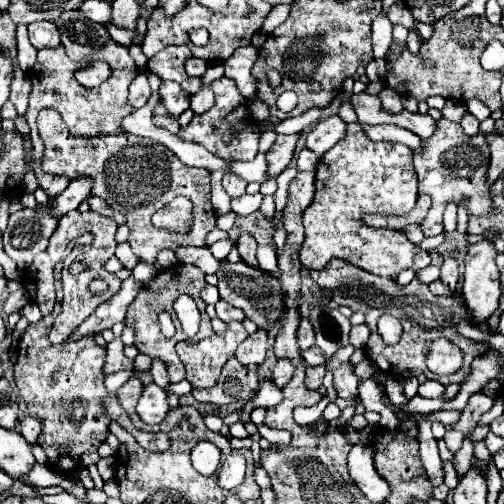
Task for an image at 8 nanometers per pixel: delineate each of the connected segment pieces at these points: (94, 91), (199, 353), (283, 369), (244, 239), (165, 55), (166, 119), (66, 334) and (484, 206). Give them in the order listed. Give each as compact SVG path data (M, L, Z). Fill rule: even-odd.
M114 42L106 44L106 52L102 52L102 60L106 60L112 68L110 78L96 88L84 88L74 78L78 64L68 58L68 54L64 52L62 46L38 50L36 64L28 72L30 82L32 82L32 92L30 92L30 106L26 112L26 120L30 124L30 138L34 147L32 166L34 166L34 174L36 174L40 186L42 186L42 180L62 180L62 176L46 174L40 166L42 148L38 147L44 147L44 143L39 136L36 121L42 108L54 108L56 112L60 112L60 116L66 122L72 136L92 138L92 136L104 136L104 134L126 134L126 130L122 128L122 120L134 112L134 108L128 104L128 86L134 80L134 76L138 74L138 68L136 68L134 60L130 58L128 48L114 44Z
M240 322L228 324L224 334L214 334L196 344L176 344L176 352L186 366L186 380L194 388L212 388L224 362L234 356L236 346L248 338L248 332Z
M278 360L274 374L272 374L272 380L276 382L278 388L284 388L288 384L288 380L292 378L294 370L296 370L296 366L292 364L292 360Z
M250 232L240 234L240 238L236 242L236 248L238 248L238 252L240 252L240 256L244 258L246 264L258 266L258 262L256 262L256 240L254 240L254 236Z
M168 46L148 60L148 68L162 80L178 82L188 94L196 94L202 88L202 78L186 74L186 60L192 58L184 46Z
M158 104L158 106L154 108L154 124L160 126L160 128L170 130L172 134L178 134L178 130L180 130L178 118L172 116L172 114L166 114L166 108L164 108L162 104Z
M68 270L62 272L62 284L64 284L64 300L62 300L62 314L56 318L52 332L50 332L50 342L60 344L70 338L70 334L102 304L108 300L112 294L118 292L120 280L114 274L104 274L104 276L80 276L72 278ZM92 280L104 280L108 284L108 290L102 294L92 294L88 290L88 284Z
M438 120L438 130L432 138L422 140L424 152L414 154L414 168L418 172L418 192L432 196L432 208L428 216L424 218L422 232L425 237L438 236L444 231L442 217L448 202L460 202L464 196L468 196L468 208L474 216L484 216L492 212L492 198L490 198L490 186L486 182L488 172L488 160L490 150L484 140L484 134L466 136L460 124Z

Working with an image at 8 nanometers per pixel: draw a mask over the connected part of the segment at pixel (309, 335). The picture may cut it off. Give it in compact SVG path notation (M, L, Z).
M302 318L302 320L300 320L300 326L298 326L298 346L300 346L302 350L308 350L310 346L314 346L314 340L316 340L316 336L314 336L314 332L312 332L310 320L308 320L308 318Z

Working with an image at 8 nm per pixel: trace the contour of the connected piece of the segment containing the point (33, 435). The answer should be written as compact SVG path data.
M24 416L22 420L20 420L20 434L28 440L28 442L32 442L32 444L36 444L36 440L38 440L38 436L40 436L40 420L38 418L34 418L34 416Z

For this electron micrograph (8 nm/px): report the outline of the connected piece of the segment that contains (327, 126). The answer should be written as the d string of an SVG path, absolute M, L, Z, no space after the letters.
M328 116L324 120L320 120L306 138L306 148L312 150L318 158L324 156L324 152L328 152L336 142L340 142L344 138L346 132L346 124L340 120L340 116Z

